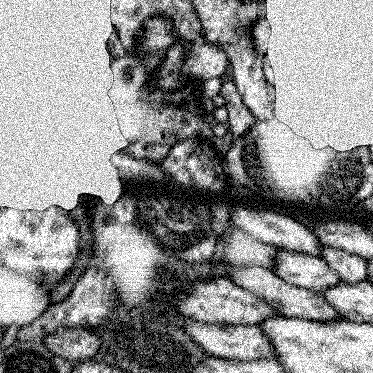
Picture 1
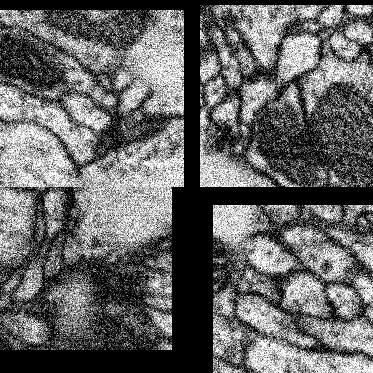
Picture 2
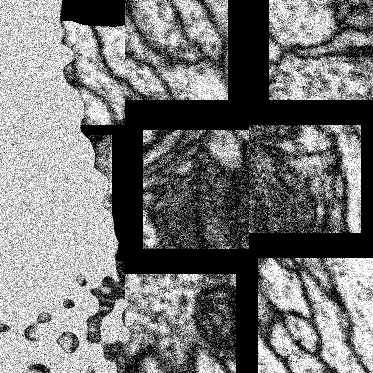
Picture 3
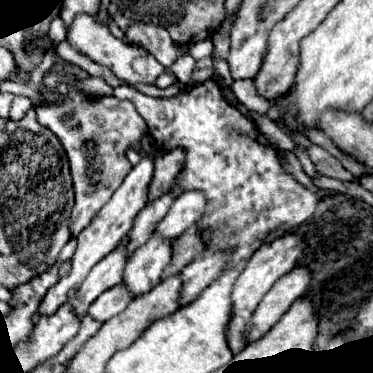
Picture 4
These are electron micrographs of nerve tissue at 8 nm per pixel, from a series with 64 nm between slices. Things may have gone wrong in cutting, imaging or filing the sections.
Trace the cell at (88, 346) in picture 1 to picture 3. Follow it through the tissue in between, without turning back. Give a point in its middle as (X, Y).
(225, 149)

